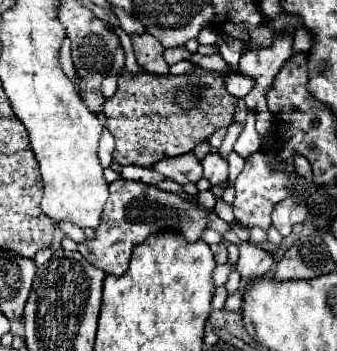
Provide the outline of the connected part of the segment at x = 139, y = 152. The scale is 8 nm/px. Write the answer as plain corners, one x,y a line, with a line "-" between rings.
197,66
201,70
199,82
205,84
203,100
193,110
179,108
175,104
175,90
195,82
195,74
181,74
181,76
159,76
151,72
129,72
123,70
117,82
117,92
103,104
107,116
107,128
115,136
115,150
113,162
127,166
143,166
151,168
155,162
171,156
181,156
191,152
197,144
209,140
209,136
229,126
237,112
237,98
225,90
225,76
231,72
217,72

